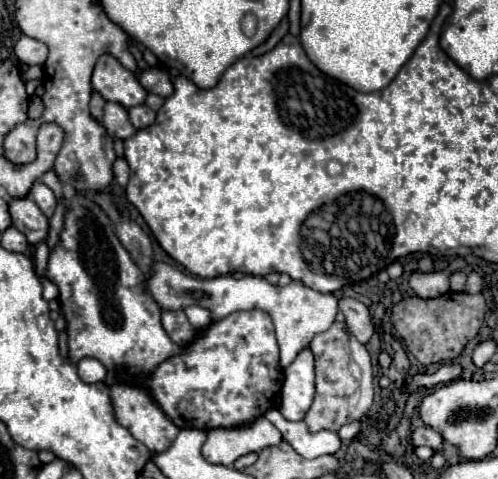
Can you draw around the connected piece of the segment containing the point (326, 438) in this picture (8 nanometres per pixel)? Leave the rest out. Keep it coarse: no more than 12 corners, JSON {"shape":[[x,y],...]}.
{"shape":[[277,409],[265,417],[303,457],[337,453],[333,431],[311,433],[303,421],[285,421]]}

